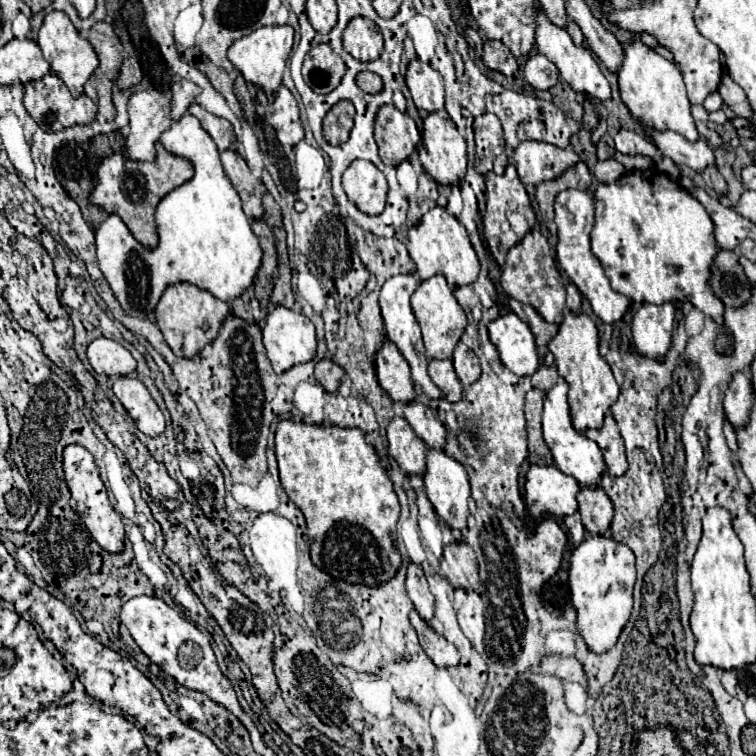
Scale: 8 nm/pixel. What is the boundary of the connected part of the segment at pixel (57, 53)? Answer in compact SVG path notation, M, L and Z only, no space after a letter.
M50 12L50 14L46 14L36 42L38 42L46 62L50 62L52 72L56 76L60 76L60 80L66 84L66 88L72 92L72 96L84 94L84 84L88 82L92 72L98 68L98 56L94 52L92 44L88 40L80 38L80 34L72 26L70 18L64 12Z

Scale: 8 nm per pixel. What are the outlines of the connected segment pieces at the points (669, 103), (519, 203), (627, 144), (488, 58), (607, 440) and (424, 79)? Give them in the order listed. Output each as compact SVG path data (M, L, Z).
M642 42L624 44L624 62L618 70L618 84L622 102L628 106L632 118L638 120L644 128L658 132L672 130L682 134L690 142L700 140L694 118L690 116L690 102L686 98L682 74L670 60L658 56L652 48L644 46Z
M508 164L506 172L502 176L496 176L494 172L486 174L486 214L483 214L482 222L484 225L482 236L485 243L488 244L492 256L496 258L498 266L504 266L508 250L512 246L516 246L532 230L530 222L536 222L536 214L532 210L530 196L526 192L524 184L520 182L514 166Z
M620 130L616 136L614 136L614 142L616 142L616 150L622 152L622 154L628 154L628 156L646 156L652 160L652 166L656 168L658 162L662 160L662 152L652 144L648 142L646 138L642 138L640 134L632 132L632 130Z
M486 40L484 42L484 56L482 56L484 64L492 70L502 72L504 76L512 76L518 70L518 62L512 56L512 52L502 44L502 42L492 42Z
M608 414L604 418L604 426L597 430L600 431L600 434L596 438L596 444L600 446L604 454L610 476L624 476L624 472L628 470L628 462L624 456L624 442L622 442L620 430L616 428L614 418Z
M416 58L410 60L406 68L406 84L416 108L422 114L444 108L444 78L430 64Z

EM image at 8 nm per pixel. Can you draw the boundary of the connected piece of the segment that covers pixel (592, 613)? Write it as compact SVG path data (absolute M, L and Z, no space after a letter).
M592 536L574 550L568 574L570 598L578 614L578 632L590 652L604 654L608 648L614 648L632 612L632 586L636 580L634 554L628 546L618 544L608 536Z

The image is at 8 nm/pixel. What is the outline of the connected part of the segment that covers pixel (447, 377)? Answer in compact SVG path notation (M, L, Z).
M430 360L428 372L448 402L458 402L462 398L462 384L452 368L452 360Z

